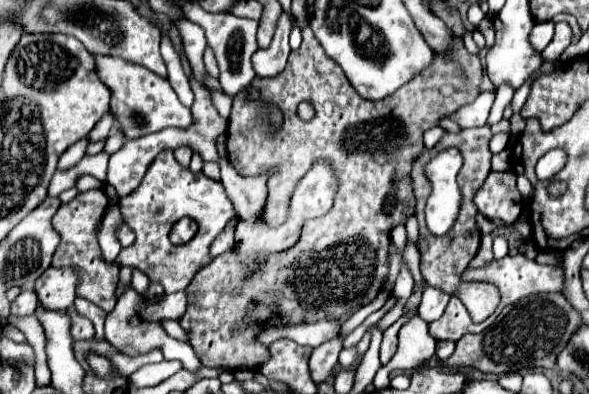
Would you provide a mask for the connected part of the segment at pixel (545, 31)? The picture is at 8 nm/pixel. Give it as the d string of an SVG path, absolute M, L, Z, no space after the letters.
M553 21L537 23L529 35L529 41L537 51L543 51L551 39L553 39Z

